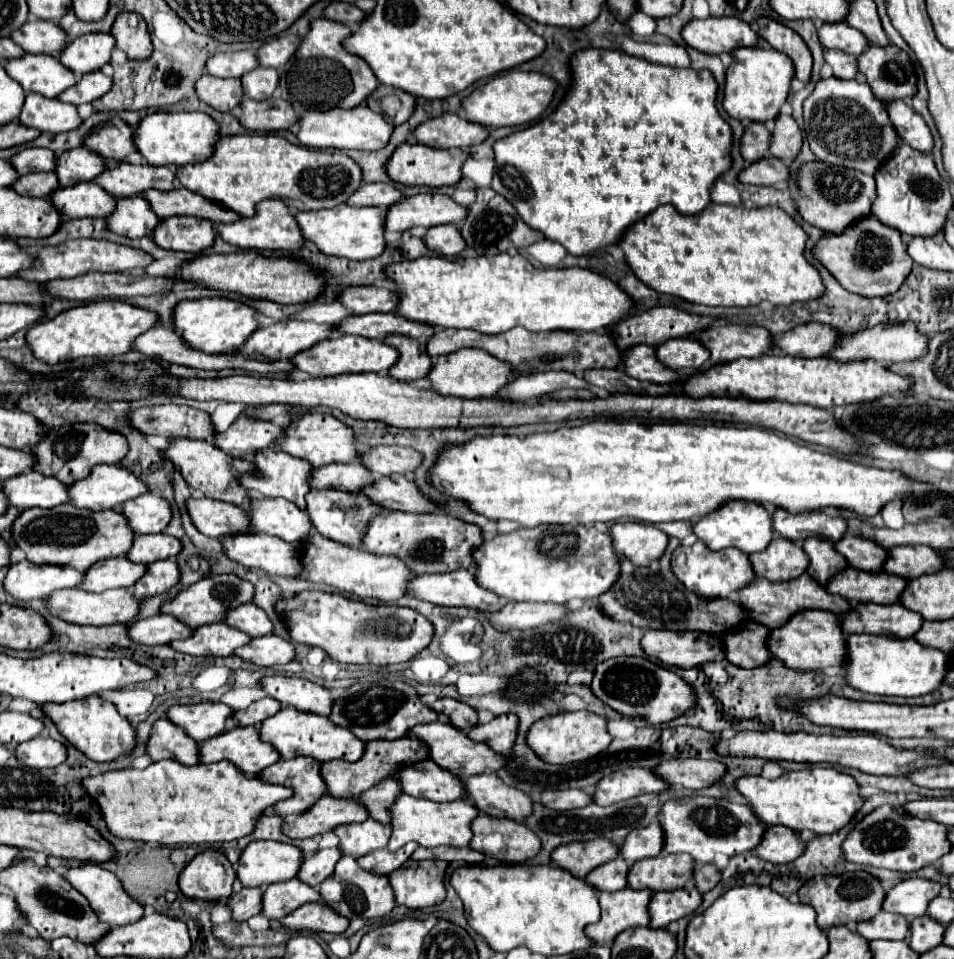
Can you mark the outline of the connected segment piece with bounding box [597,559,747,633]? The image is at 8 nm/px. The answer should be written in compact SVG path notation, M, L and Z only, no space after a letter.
M621 559L621 575L611 591L599 595L599 609L623 623L631 623L639 629L669 629L669 631L703 631L721 633L733 629L747 617L737 601L731 599L699 599L699 595L687 591L671 569L653 573L649 567L633 567Z

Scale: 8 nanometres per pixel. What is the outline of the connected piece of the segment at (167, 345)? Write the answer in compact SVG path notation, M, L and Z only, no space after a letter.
M163 325L151 327L149 331L145 331L143 335L139 335L135 339L133 345L135 351L141 351L143 355L151 357L151 359L159 359L165 363L177 363L177 365L185 365L185 367L195 367L195 369L247 369L247 371L257 371L257 373L289 373L295 369L295 365L289 359L281 359L281 361L259 361L253 357L245 357L239 351L233 353L223 353L223 355L203 355L203 351L191 351L191 347L187 347L187 343L183 343L183 337L177 335L173 329L167 329Z

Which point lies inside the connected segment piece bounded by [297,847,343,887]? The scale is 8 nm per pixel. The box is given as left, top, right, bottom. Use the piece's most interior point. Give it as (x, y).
(313, 871)

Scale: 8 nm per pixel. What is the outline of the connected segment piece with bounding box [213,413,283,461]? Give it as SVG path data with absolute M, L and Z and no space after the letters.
M241 413L227 431L221 433L217 431L213 439L215 439L215 447L227 451L227 455L251 461L257 449L271 447L273 441L281 435L283 429L279 425L273 425L269 421L259 421Z

